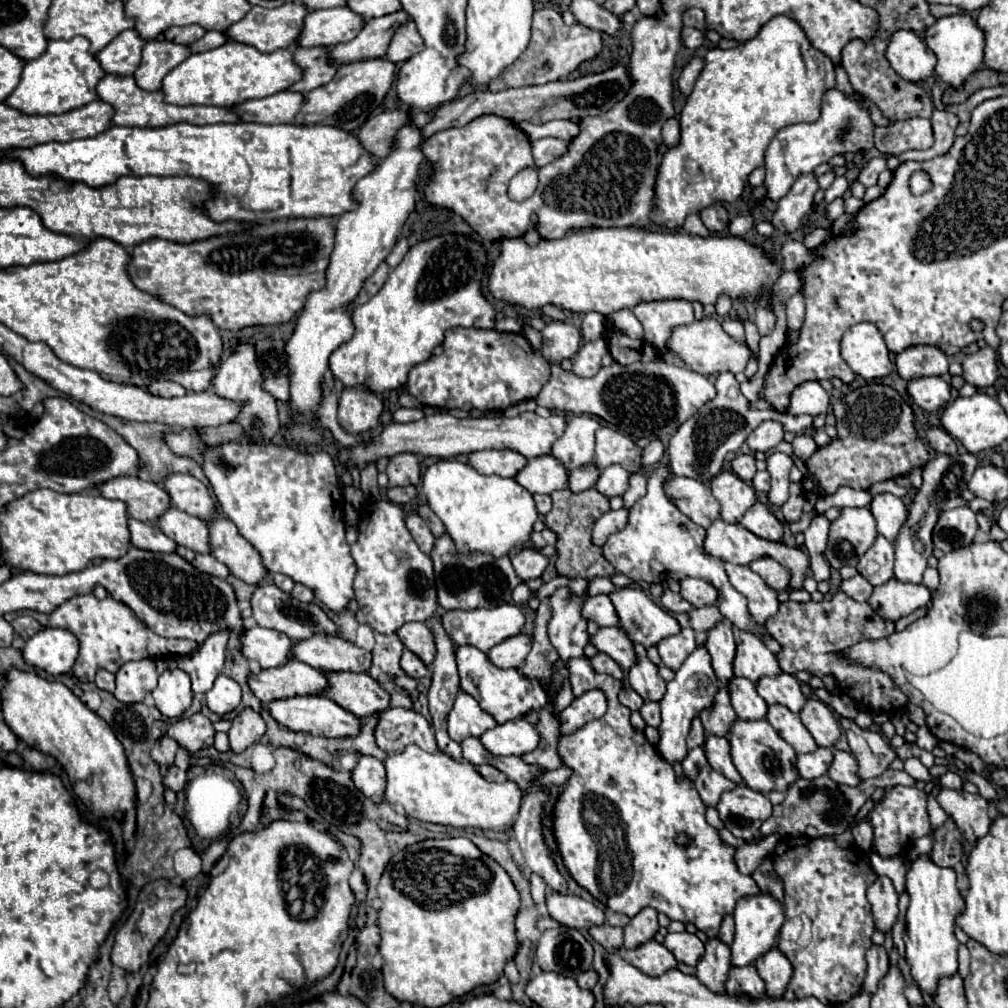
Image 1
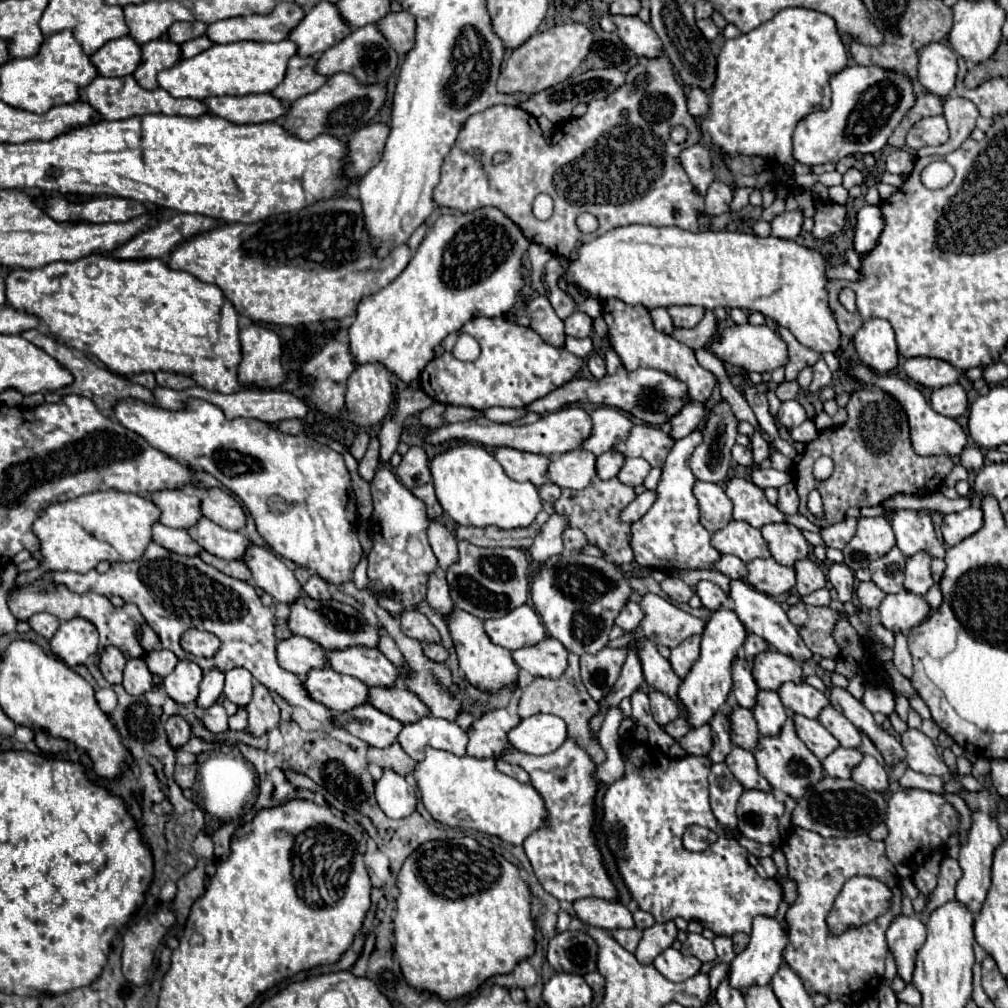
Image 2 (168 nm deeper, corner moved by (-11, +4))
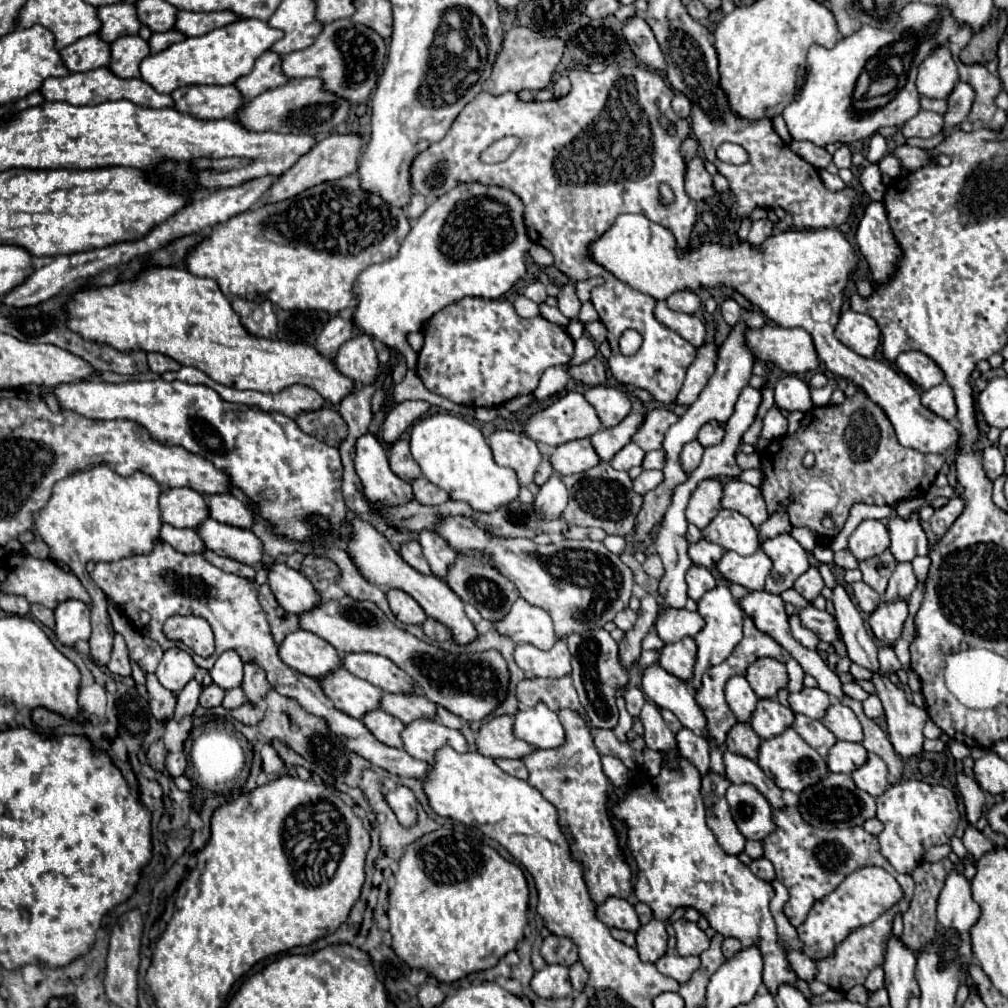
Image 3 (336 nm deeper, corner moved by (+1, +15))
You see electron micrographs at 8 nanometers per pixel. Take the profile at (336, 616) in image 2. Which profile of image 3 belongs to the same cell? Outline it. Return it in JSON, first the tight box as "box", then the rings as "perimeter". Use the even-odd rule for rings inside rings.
{"box":[299,597,509,721],"perimeter":[[[343,597],[339,601],[319,601],[319,605],[299,615],[299,627],[331,643],[339,651],[339,655],[369,651],[391,659],[417,685],[423,687],[423,695],[427,699],[443,705],[465,721],[485,719],[505,699],[509,671],[505,659],[497,651],[473,655],[447,653],[439,647],[433,647],[431,643],[413,637],[403,629],[397,629],[371,601],[355,601],[351,597]]]}

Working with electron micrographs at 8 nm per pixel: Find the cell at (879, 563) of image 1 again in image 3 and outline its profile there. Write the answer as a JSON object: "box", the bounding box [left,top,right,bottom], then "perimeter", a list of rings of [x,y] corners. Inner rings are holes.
{"box":[859,549,897,595],"perimeter":[[[885,549],[881,555],[875,555],[875,557],[869,557],[869,559],[861,561],[859,569],[863,573],[863,581],[867,585],[871,585],[879,595],[883,595],[895,565],[897,565],[895,557],[891,555],[889,549]]]}

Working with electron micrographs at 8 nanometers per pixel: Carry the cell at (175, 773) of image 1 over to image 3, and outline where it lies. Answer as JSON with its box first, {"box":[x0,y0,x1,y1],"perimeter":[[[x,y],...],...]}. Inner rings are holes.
{"box":[165,753,185,777],"perimeter":[[[169,753],[165,759],[165,767],[171,777],[179,777],[185,773],[185,753]]]}

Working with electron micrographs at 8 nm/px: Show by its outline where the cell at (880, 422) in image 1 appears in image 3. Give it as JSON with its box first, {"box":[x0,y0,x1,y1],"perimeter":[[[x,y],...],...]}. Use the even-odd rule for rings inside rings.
{"box":[759,389,945,539],"perimeter":[[[863,389],[847,397],[843,405],[811,407],[793,435],[771,441],[759,457],[765,475],[761,491],[767,509],[771,511],[781,499],[789,499],[791,523],[807,525],[817,537],[827,539],[841,531],[853,503],[893,505],[899,499],[923,497],[945,463],[943,455],[901,447],[885,411]],[[807,451],[815,453],[813,467],[803,465]],[[825,515],[833,519],[833,529],[823,527]]]}

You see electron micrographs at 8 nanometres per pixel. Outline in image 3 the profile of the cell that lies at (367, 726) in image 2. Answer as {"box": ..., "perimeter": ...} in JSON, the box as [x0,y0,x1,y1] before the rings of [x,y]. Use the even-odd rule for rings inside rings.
{"box":[361,709,403,747],"perimeter":[[[375,709],[375,711],[365,713],[365,717],[361,721],[381,743],[385,743],[389,747],[401,747],[399,735],[403,731],[403,723],[397,717],[385,713],[383,709]]]}

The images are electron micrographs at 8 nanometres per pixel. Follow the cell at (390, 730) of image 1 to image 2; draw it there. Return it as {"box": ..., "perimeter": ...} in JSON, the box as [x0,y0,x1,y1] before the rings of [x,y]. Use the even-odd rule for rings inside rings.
{"box":[399,716,467,760],"perimeter":[[[427,716],[415,724],[407,724],[399,734],[401,748],[415,760],[423,760],[425,748],[437,748],[453,752],[455,756],[465,756],[467,732],[463,732],[455,722]]]}

